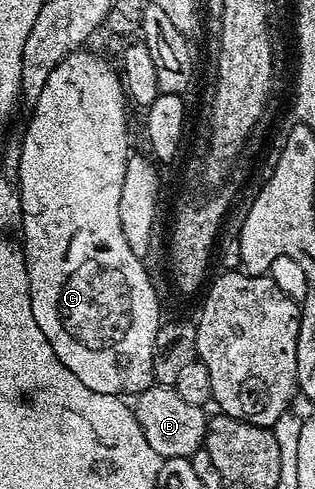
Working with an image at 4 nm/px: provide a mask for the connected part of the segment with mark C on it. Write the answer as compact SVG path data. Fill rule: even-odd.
M79 49L68 55L49 73L49 81L45 81L45 89L41 89L41 97L33 105L35 111L27 123L27 132L23 135L21 146L21 161L19 162L19 180L21 181L21 205L23 206L23 226L21 236L21 250L27 261L29 273L29 289L31 290L31 304L33 305L33 321L45 333L49 345L53 345L53 353L61 357L61 365L85 385L85 389L93 389L93 393L118 395L120 397L134 397L145 388L152 386L153 353L155 352L155 338L161 322L159 316L159 299L155 296L155 287L143 268L144 260L125 242L125 233L121 229L121 184L125 181L125 165L129 158L127 152L127 107L125 92L120 76L111 72L111 67L103 59L90 55L87 49Z

